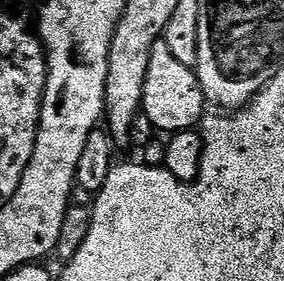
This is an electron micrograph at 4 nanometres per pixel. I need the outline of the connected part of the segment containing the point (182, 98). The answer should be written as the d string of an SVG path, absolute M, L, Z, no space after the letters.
M157 41L149 56L149 72L145 72L145 92L141 113L149 116L156 131L164 135L180 134L183 130L195 130L205 117L205 99L198 73L192 67L180 64L169 52L169 44Z

